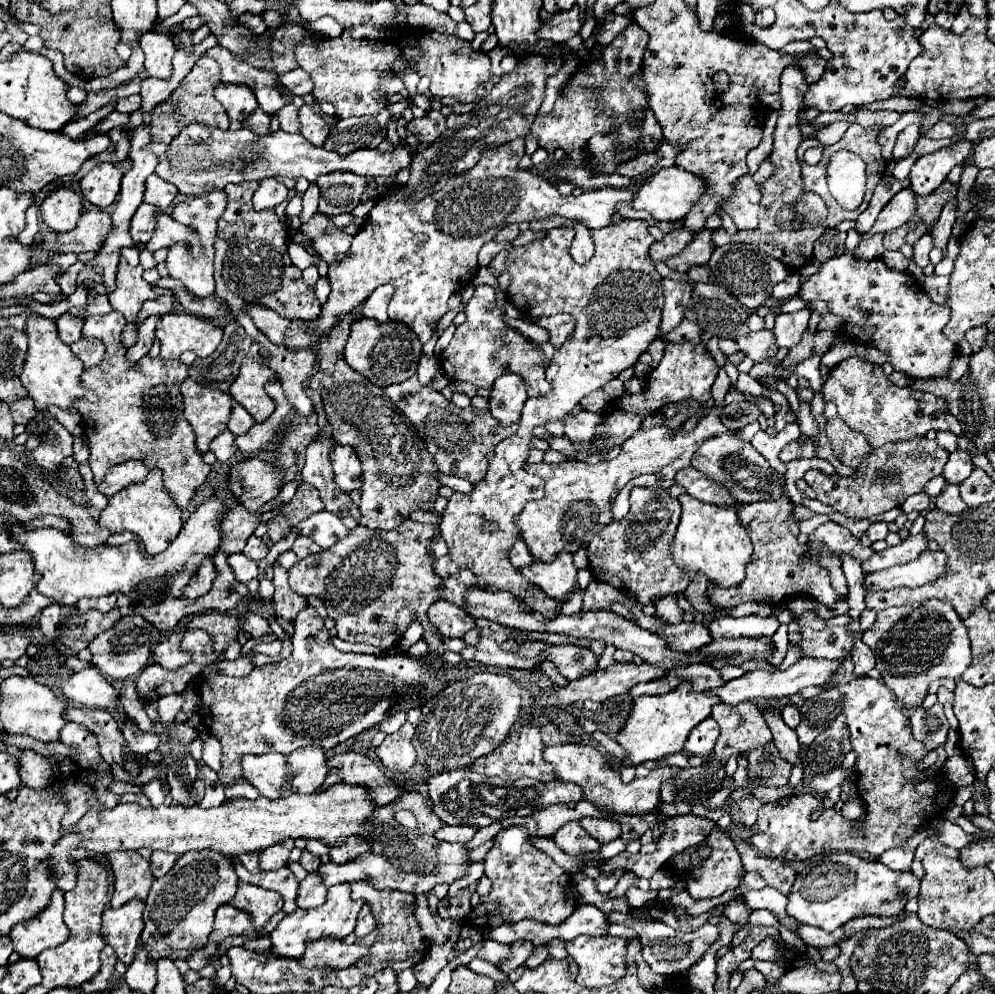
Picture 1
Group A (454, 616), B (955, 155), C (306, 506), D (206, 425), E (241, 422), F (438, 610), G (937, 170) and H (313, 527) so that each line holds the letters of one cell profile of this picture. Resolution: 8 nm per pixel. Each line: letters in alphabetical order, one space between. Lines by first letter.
A F
B G
C
D
E
H

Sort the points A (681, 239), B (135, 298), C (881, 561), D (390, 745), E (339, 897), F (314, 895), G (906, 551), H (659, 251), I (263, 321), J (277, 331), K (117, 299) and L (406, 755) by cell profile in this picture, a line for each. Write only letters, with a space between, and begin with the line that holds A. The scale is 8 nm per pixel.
A H
B K
C G
D L
E
F
I J

